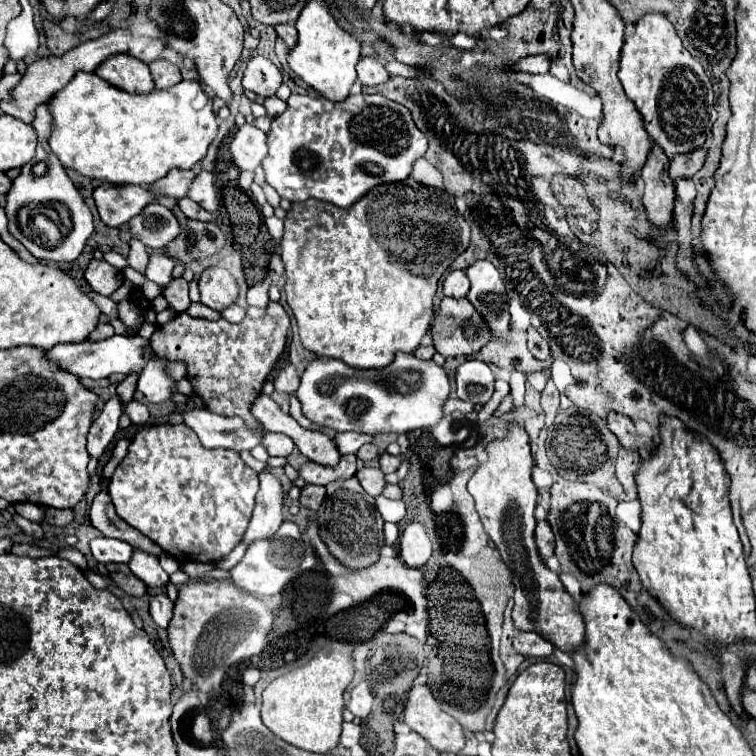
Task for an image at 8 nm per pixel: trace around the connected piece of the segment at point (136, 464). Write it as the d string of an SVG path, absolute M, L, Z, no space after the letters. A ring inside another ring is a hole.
M146 425L130 441L128 455L116 467L108 493L116 507L116 515L130 527L150 537L168 555L186 561L216 563L224 559L240 541L248 529L248 521L254 509L254 497L258 491L258 475L252 471L236 451L230 449L206 449L196 433L188 425Z

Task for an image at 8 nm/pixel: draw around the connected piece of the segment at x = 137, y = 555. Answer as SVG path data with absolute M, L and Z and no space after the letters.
M134 549L132 553L132 561L128 563L130 571L142 579L148 587L164 587L168 583L168 573L160 567L158 557L142 551L142 549Z

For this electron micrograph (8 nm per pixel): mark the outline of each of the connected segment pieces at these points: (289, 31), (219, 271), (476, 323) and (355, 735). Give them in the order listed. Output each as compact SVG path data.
M276 25L276 33L278 33L278 37L284 39L284 43L286 43L290 49L292 49L292 47L296 45L296 41L298 41L298 31L296 31L294 25Z
M208 267L202 271L200 279L200 295L202 303L214 311L222 311L224 307L232 305L238 297L236 279L222 267Z
M444 297L440 303L440 309L430 325L430 333L434 339L434 347L438 353L442 353L444 357L468 357L474 355L476 351L480 351L494 335L488 329L486 321L478 315L478 311L472 307L472 303L468 299L452 299L452 297Z
M344 723L340 743L350 749L350 747L356 745L358 741L360 741L360 725L358 725L358 723Z

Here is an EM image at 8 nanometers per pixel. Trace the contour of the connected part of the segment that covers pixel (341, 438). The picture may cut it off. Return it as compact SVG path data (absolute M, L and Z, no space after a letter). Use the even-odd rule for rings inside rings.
M338 433L336 435L336 445L338 445L338 451L342 455L346 453L358 453L358 449L366 443L370 443L374 437L372 435L366 435L366 433Z

